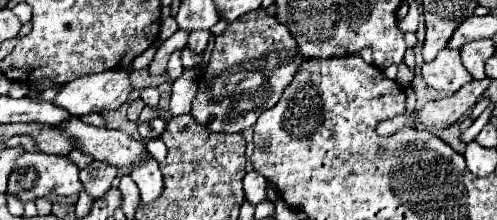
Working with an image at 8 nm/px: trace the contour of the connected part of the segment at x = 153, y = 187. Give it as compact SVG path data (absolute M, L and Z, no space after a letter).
M149 156L147 164L143 166L135 166L133 172L131 172L131 178L135 180L135 184L139 186L141 190L141 202L143 204L149 204L153 202L155 198L159 198L159 194L163 192L163 174L161 174L161 168L157 164L157 160L153 160Z

